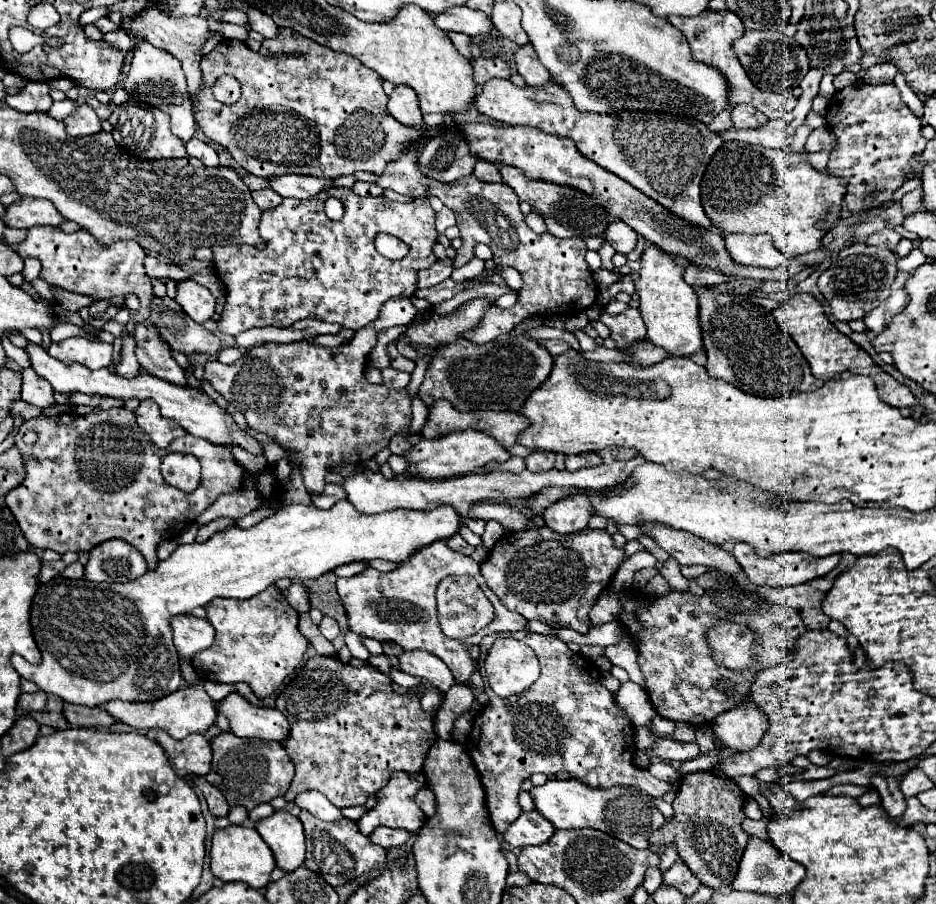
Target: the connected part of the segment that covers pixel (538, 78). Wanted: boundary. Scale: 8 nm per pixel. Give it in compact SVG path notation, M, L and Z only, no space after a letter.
M524 44L516 50L514 54L516 60L516 68L520 72L520 76L530 84L530 86L542 86L550 80L548 70L540 64L534 48L530 44Z

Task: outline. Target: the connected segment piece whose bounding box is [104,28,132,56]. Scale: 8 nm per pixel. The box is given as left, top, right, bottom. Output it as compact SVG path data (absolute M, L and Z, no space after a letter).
M120 28L120 30L114 30L114 32L108 32L108 34L104 34L104 40L106 40L106 42L110 42L110 44L114 44L116 48L120 48L124 56L130 52L132 40L128 38L128 34L126 34L122 28Z

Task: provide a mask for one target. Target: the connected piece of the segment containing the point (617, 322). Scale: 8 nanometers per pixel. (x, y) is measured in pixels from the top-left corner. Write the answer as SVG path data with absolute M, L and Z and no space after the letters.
M628 308L618 316L602 314L600 322L604 322L610 328L610 332L612 332L610 338L616 340L618 350L628 348L630 344L634 344L638 340L646 340L646 326L640 316L640 310L636 310L636 308Z

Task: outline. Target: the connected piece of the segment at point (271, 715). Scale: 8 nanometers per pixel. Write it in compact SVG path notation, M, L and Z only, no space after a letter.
M238 692L216 702L216 708L230 720L230 728L236 736L284 742L290 734L288 720L280 710L250 706Z

